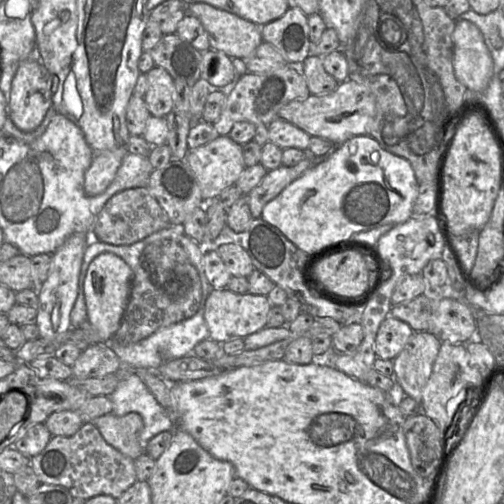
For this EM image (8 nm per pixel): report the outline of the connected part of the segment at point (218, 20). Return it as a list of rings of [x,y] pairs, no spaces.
[[[207,3],[187,5],[187,14],[200,20],[208,34],[210,48],[232,59],[249,57],[263,42],[262,26]]]

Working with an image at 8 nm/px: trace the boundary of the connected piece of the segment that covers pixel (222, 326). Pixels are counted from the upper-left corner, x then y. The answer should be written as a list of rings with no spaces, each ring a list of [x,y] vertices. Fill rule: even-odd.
[[[214,289],[205,302],[204,319],[209,330],[209,339],[217,343],[251,335],[267,324],[268,312],[271,309],[267,296],[250,293],[238,294],[225,289]]]

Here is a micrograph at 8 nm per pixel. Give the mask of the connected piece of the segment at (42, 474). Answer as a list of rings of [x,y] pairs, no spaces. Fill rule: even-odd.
[[[91,422],[72,436],[52,436],[42,451],[30,458],[30,466],[42,484],[63,486],[74,498],[84,500],[99,495],[118,499],[137,481],[134,461],[108,444]]]

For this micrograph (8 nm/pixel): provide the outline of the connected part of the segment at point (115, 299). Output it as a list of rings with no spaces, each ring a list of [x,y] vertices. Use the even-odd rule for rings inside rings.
[[[104,252],[90,263],[84,280],[84,298],[87,320],[97,330],[102,341],[110,341],[120,328],[124,316],[133,278],[133,270],[119,256]]]

